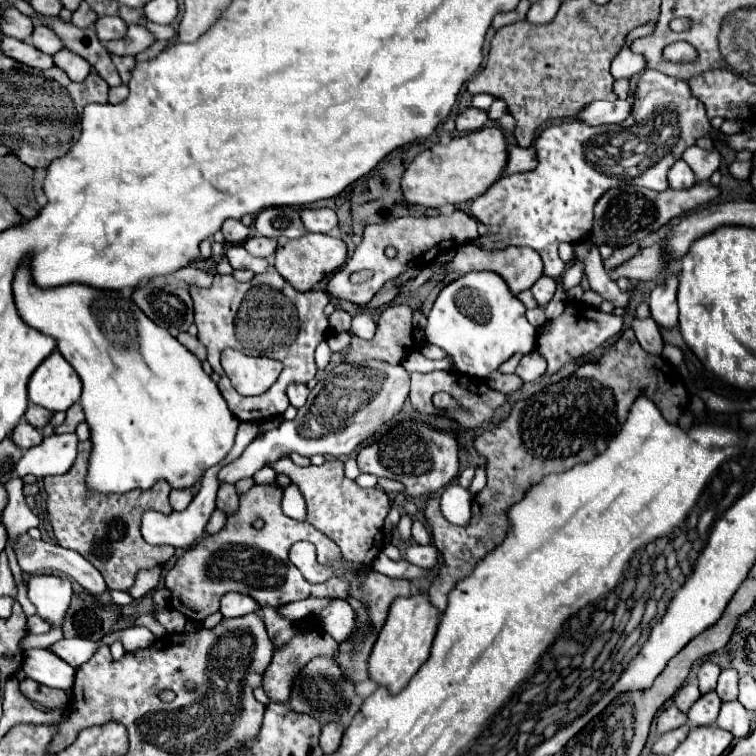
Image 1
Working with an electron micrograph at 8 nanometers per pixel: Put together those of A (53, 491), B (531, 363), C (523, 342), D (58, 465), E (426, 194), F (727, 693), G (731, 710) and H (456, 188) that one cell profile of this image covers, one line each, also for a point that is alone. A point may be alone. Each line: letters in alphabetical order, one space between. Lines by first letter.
A
B
C
D
E H
F
G

